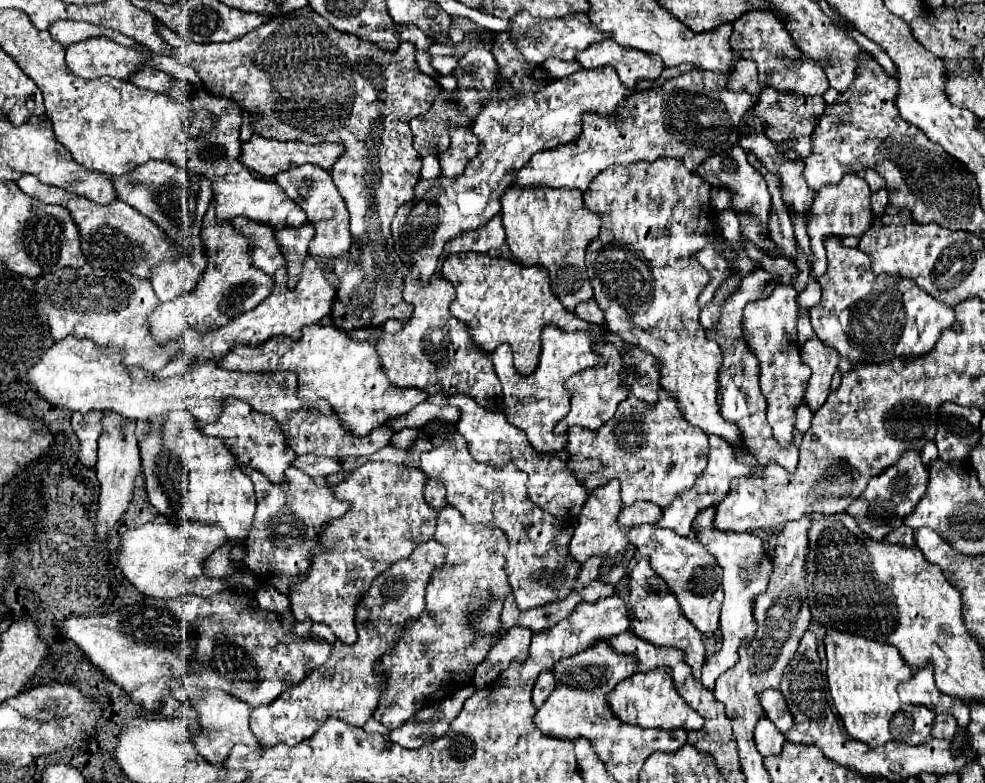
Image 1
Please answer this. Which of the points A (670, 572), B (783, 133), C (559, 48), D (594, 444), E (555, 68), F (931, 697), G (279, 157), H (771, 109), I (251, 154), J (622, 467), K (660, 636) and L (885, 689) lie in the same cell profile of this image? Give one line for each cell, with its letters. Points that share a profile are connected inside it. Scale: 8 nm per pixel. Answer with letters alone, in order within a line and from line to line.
A
B H
C
D J
E
F
G I
K
L

